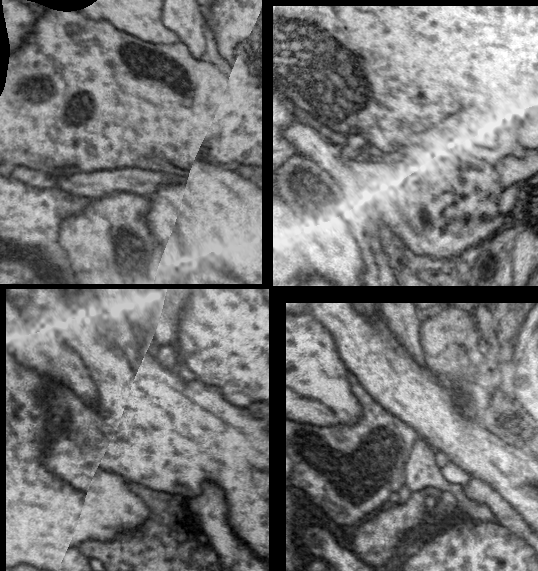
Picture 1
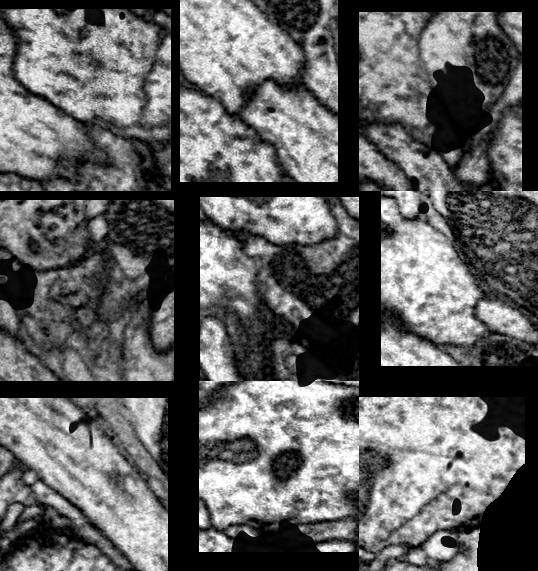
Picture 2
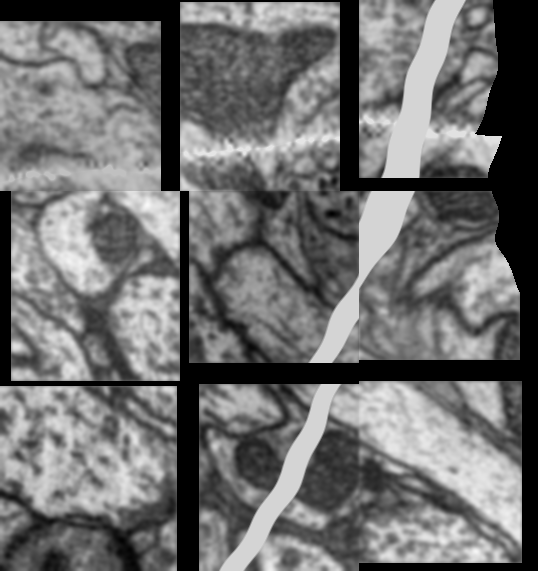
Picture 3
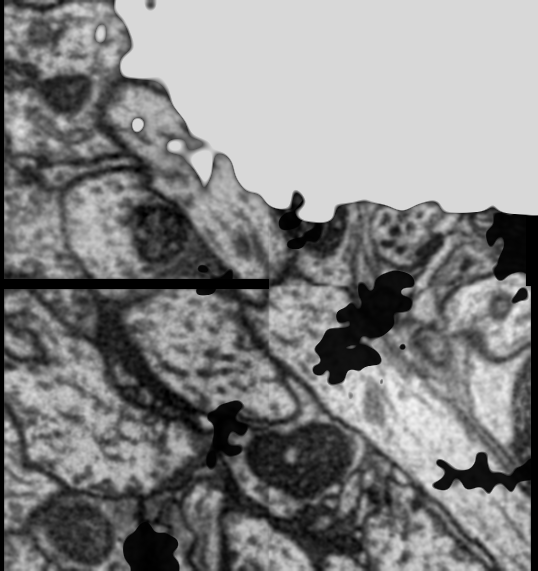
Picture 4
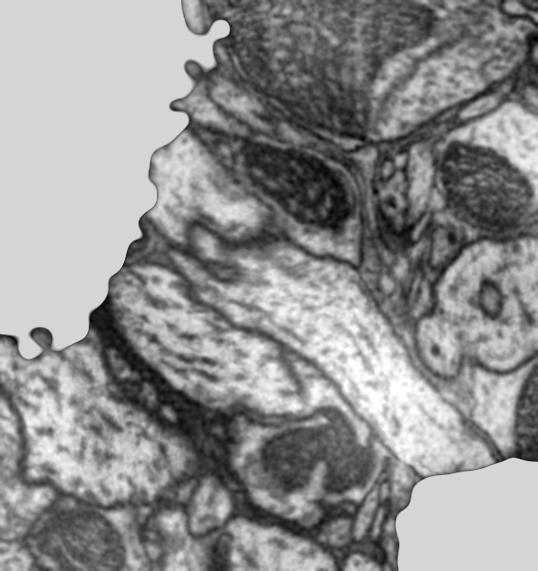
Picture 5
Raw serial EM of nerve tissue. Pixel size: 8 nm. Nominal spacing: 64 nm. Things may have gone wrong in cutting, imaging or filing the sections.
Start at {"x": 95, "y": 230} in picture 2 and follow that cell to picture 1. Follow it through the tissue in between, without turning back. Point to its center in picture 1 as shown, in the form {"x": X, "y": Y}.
{"x": 507, "y": 202}

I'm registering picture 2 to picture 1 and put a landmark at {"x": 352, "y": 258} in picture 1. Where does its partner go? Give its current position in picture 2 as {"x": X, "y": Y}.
{"x": 307, "y": 76}

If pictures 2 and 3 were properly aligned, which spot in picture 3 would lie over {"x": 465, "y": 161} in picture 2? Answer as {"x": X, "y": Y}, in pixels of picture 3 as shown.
{"x": 94, "y": 335}

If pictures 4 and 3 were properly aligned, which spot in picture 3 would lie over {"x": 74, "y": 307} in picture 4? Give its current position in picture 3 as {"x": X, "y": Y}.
{"x": 50, "y": 298}

